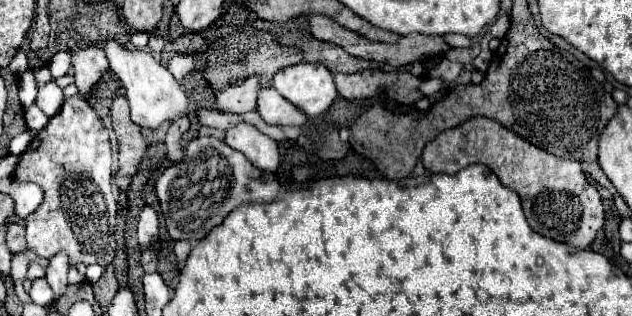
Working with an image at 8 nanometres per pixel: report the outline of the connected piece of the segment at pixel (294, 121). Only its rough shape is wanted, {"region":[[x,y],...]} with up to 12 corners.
{"region":[[273,87],[259,91],[257,113],[269,125],[303,125],[307,115]]}

